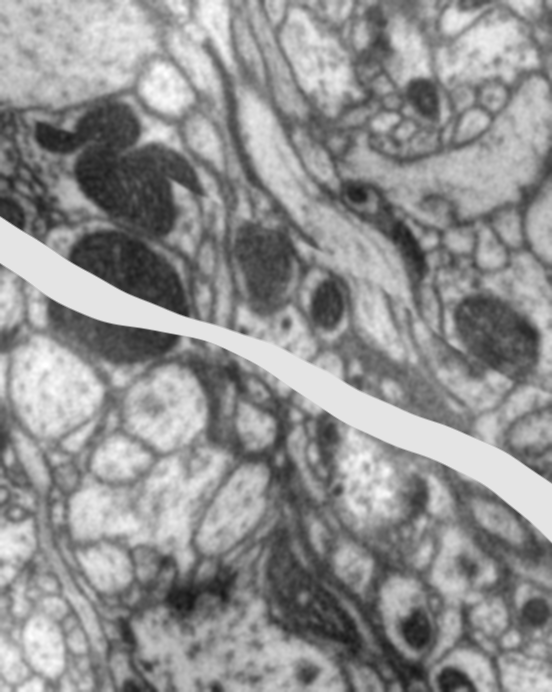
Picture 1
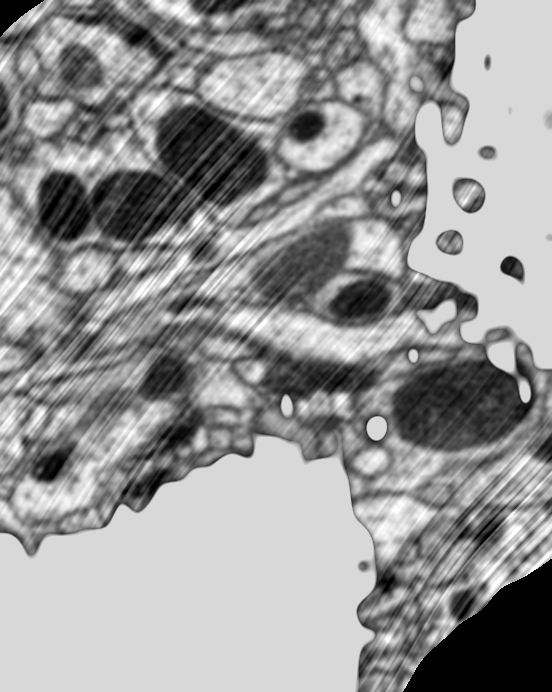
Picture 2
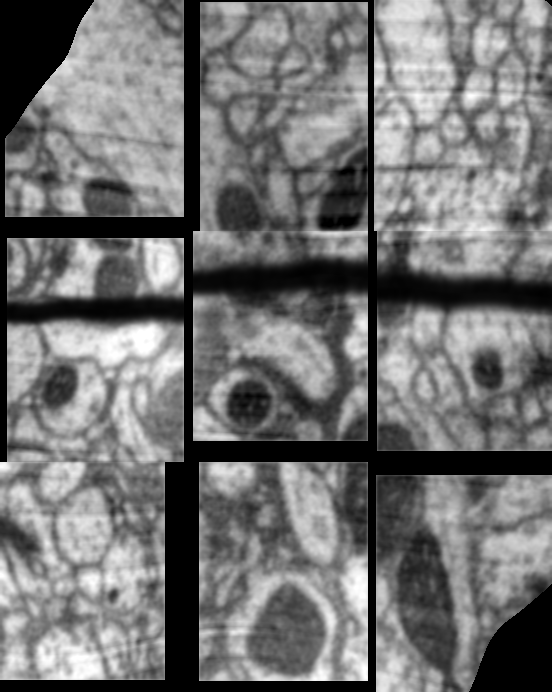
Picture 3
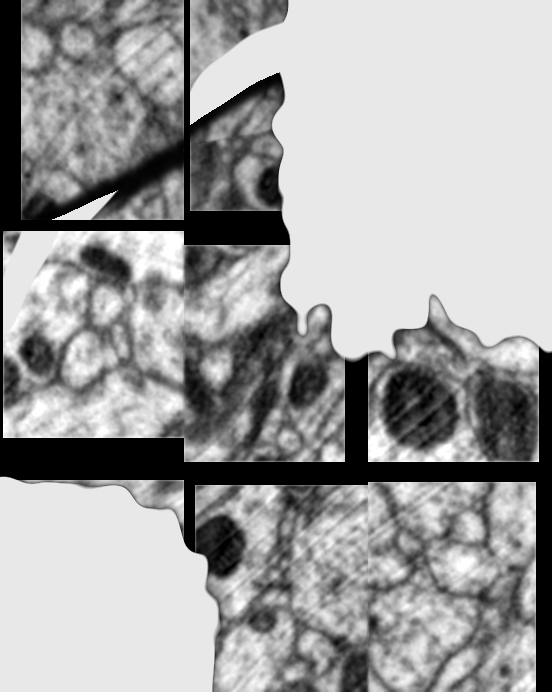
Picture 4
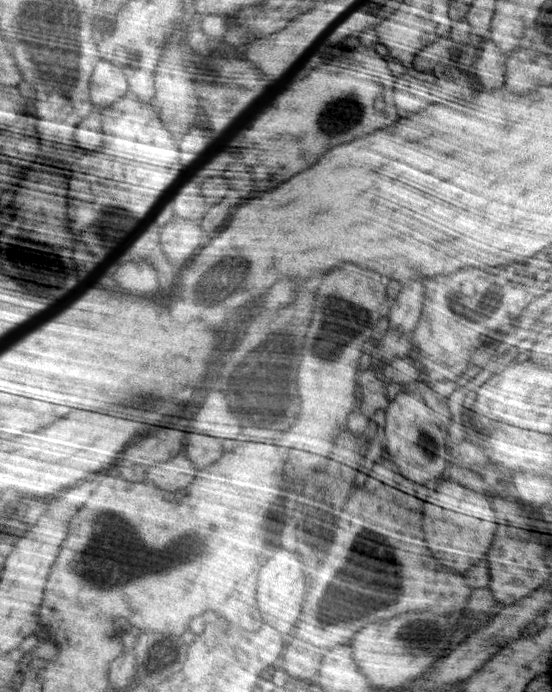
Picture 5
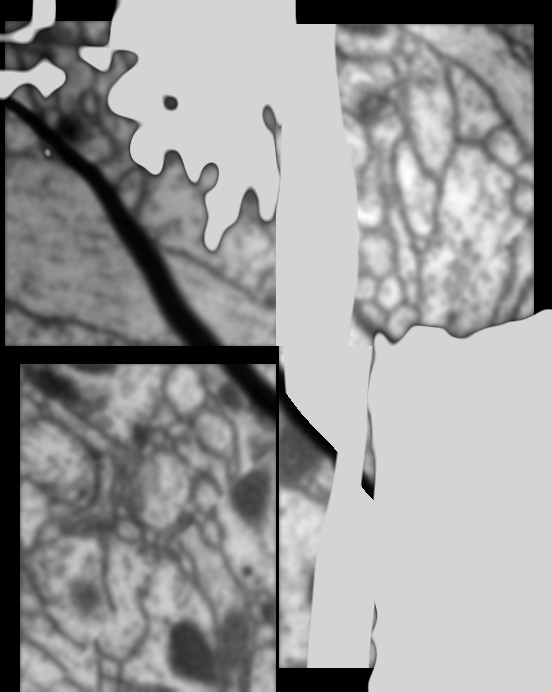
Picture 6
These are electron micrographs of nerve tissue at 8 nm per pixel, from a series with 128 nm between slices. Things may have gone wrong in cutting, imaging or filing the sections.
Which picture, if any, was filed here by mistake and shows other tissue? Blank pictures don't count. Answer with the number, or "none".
none

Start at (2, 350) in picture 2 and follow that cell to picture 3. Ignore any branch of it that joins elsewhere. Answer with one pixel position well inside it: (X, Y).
(242, 113)

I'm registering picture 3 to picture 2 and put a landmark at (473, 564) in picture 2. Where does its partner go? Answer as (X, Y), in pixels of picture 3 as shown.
(550, 499)

